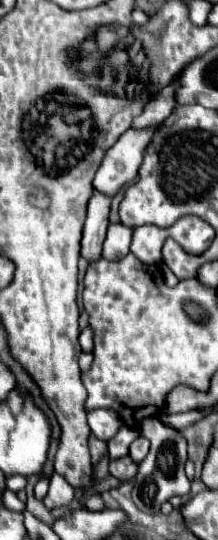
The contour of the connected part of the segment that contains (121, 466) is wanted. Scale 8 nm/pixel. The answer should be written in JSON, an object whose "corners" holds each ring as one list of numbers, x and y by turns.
{"corners":[[129,455,109,461,109,475,113,475,119,481,129,481,135,477,135,473,137,473,137,463]]}

